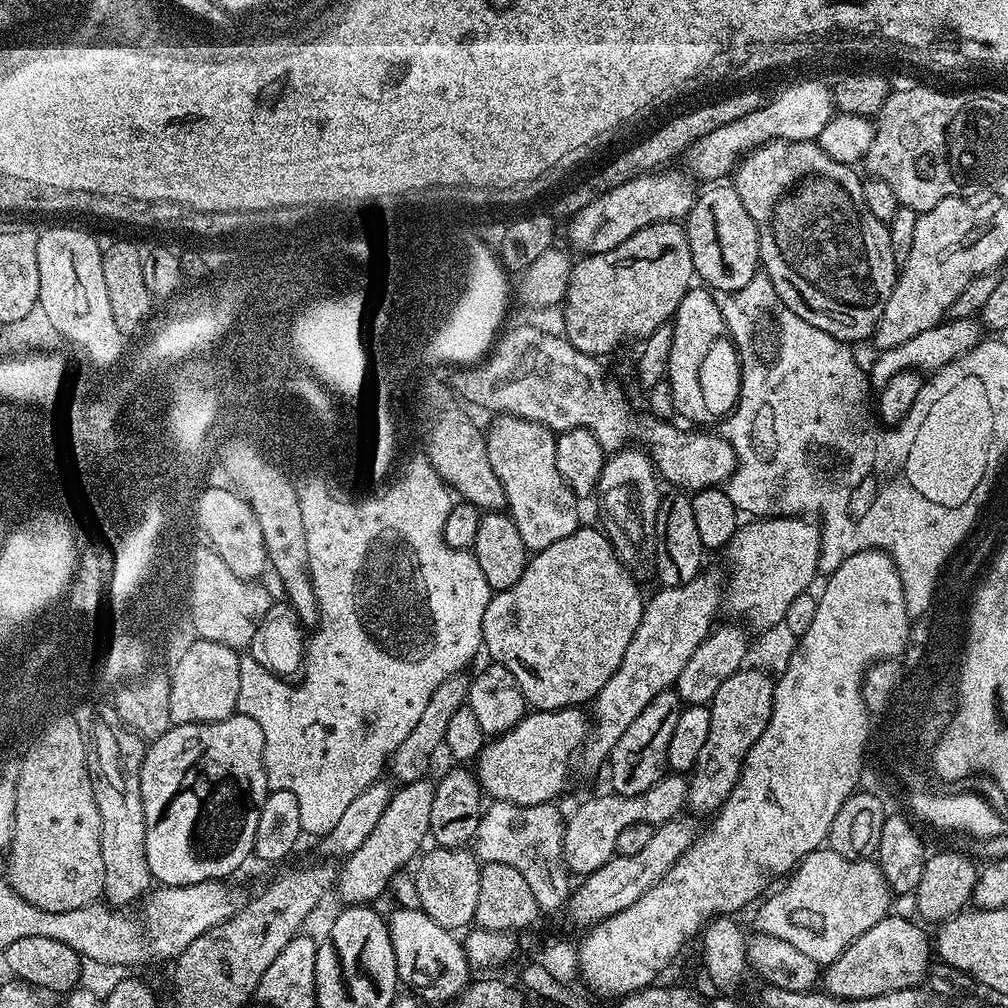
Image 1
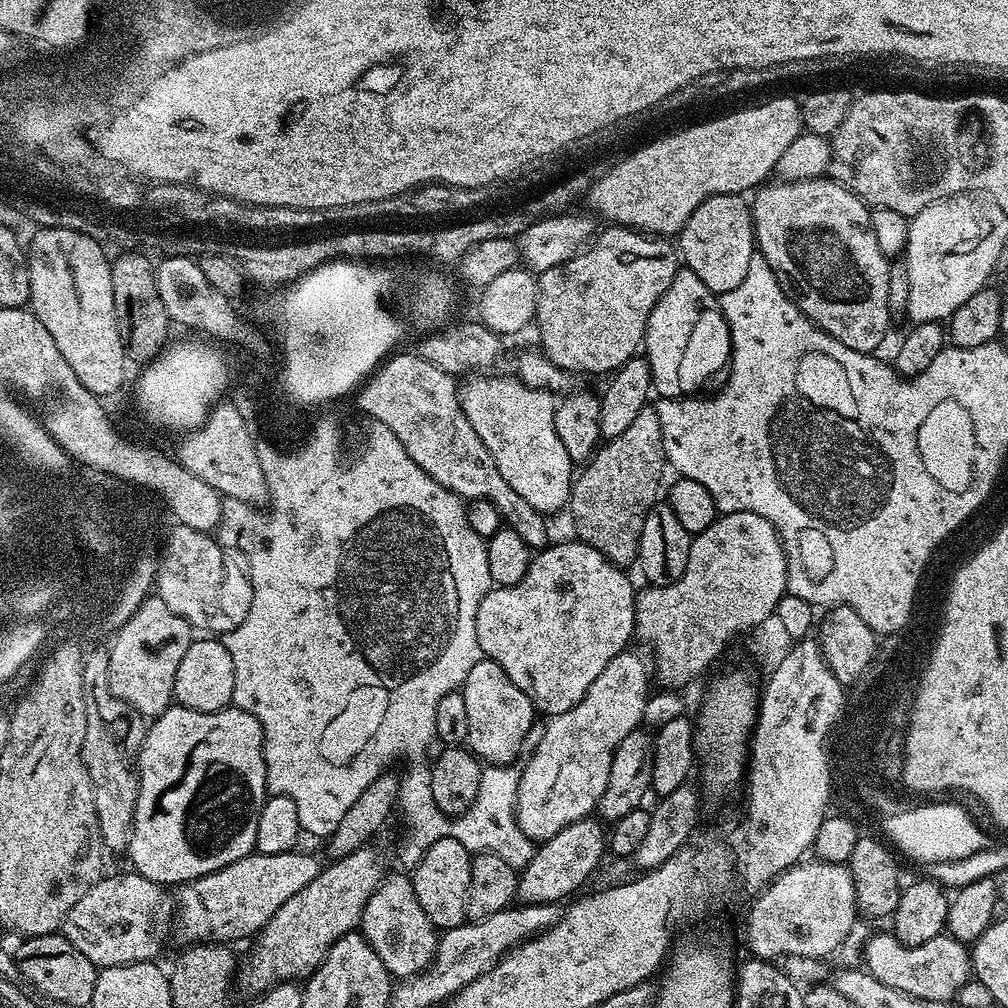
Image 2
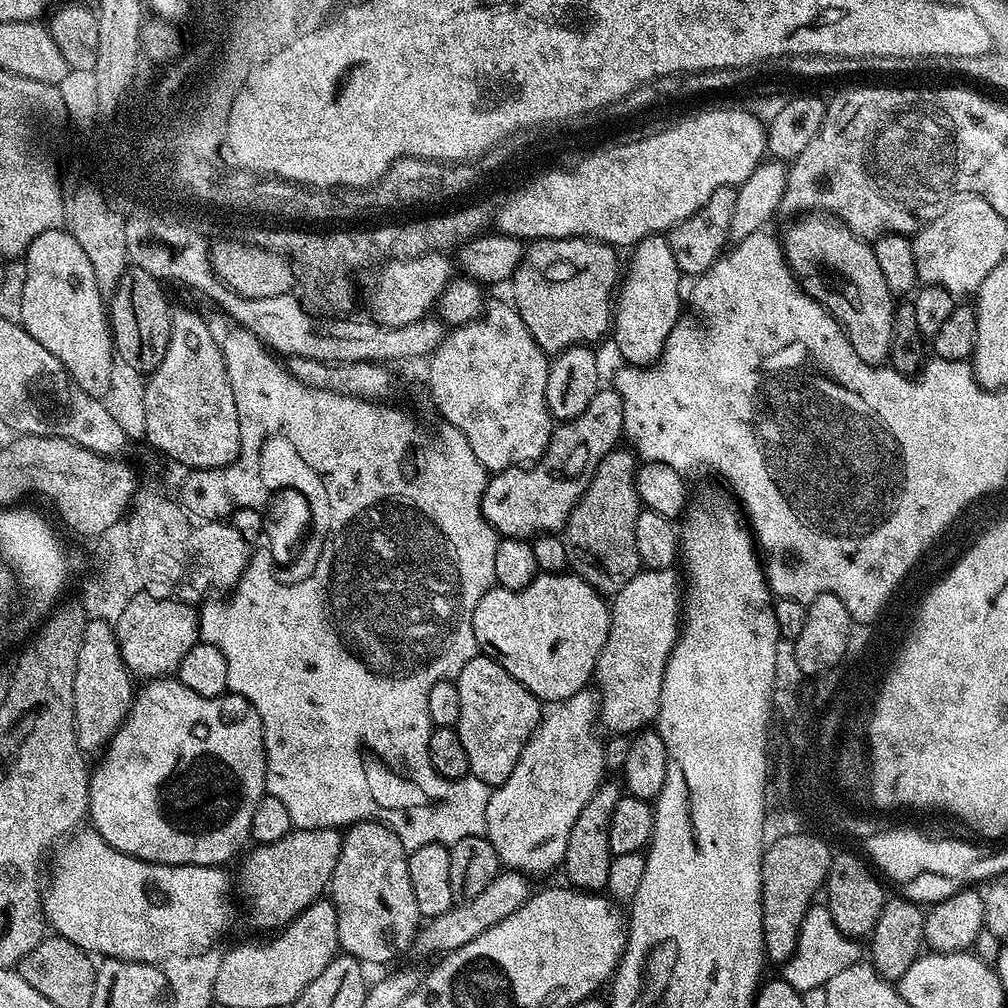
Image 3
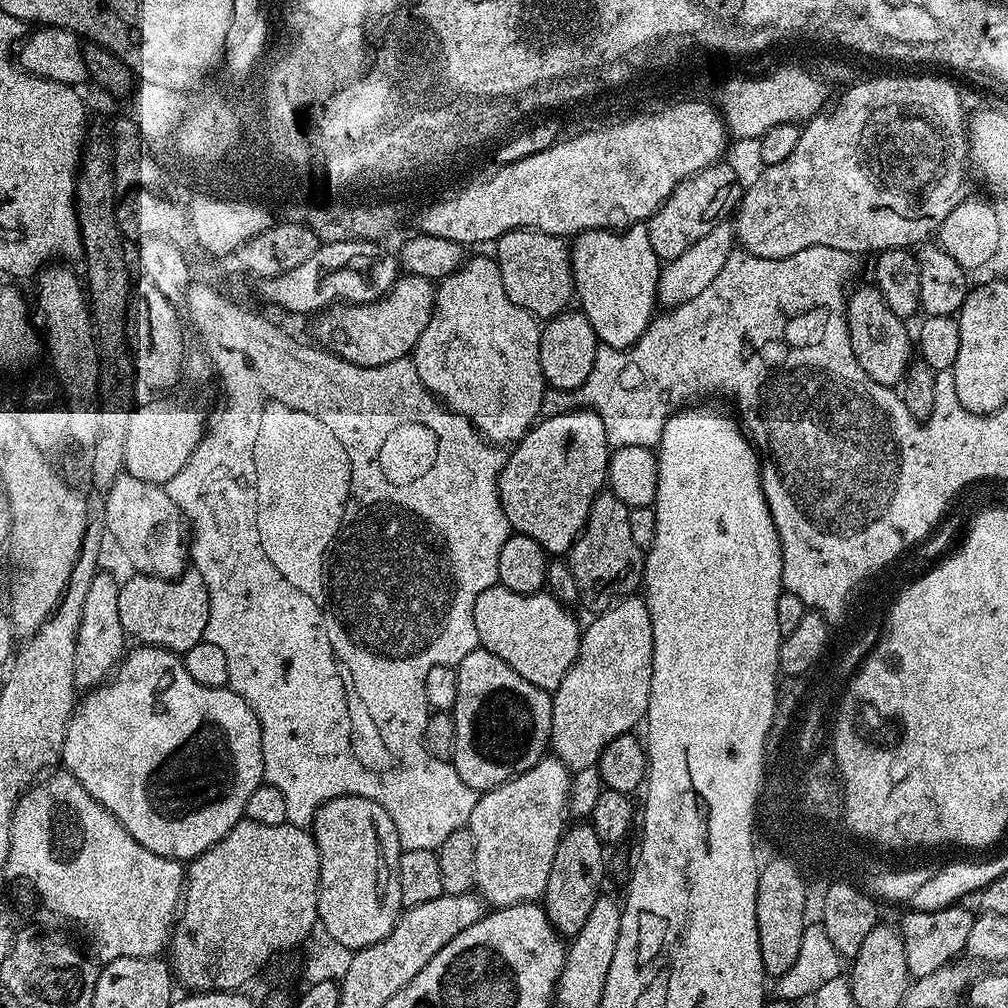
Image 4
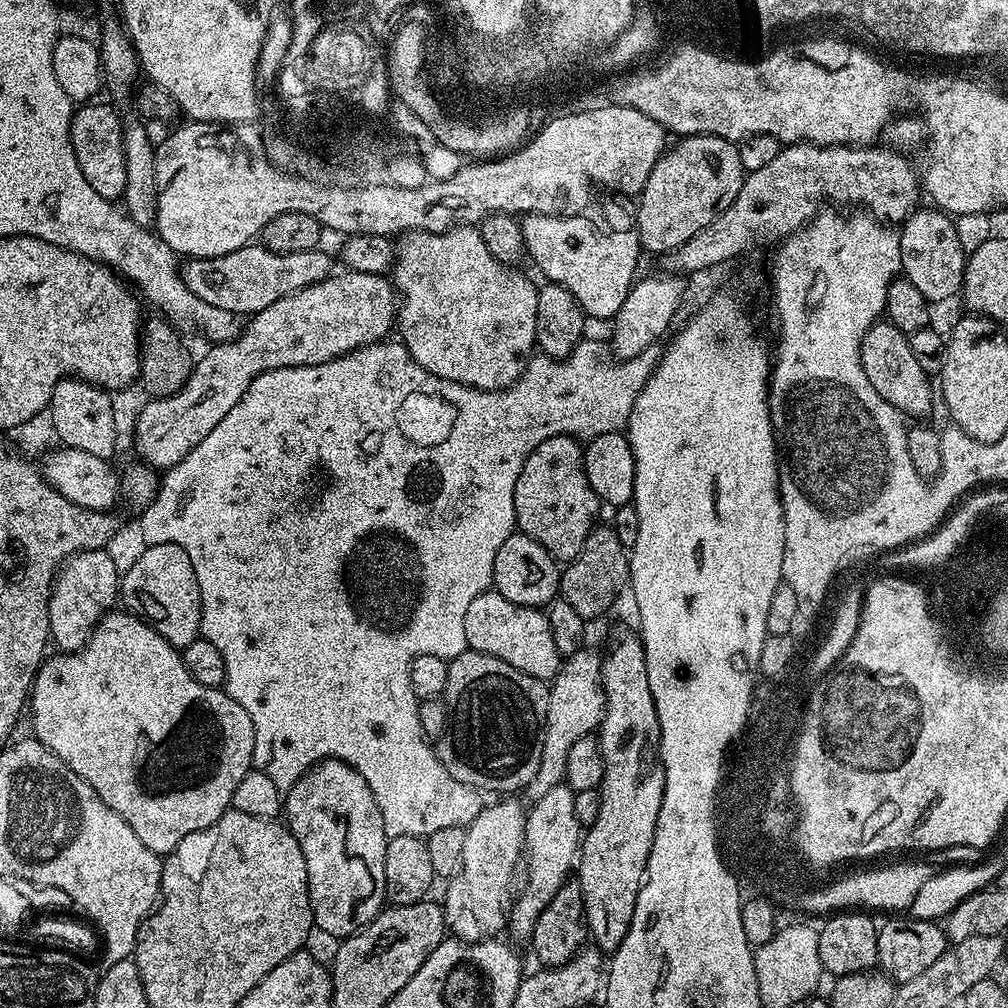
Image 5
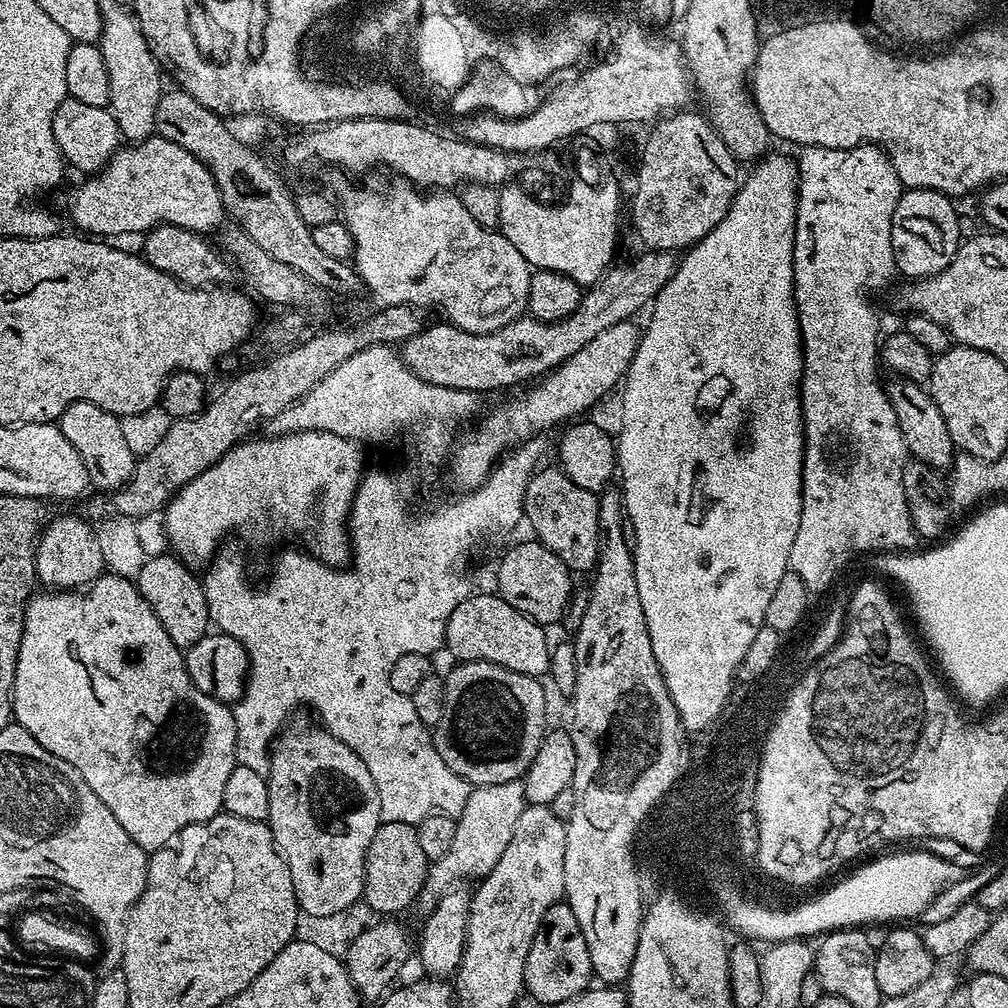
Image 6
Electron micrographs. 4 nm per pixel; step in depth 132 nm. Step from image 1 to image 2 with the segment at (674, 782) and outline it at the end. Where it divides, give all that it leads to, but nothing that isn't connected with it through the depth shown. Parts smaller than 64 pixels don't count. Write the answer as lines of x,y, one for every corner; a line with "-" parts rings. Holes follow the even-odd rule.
585,818
558,830
554,838
543,841
533,851
530,862
519,873
516,900
521,904
556,904
575,897
603,856
606,856
606,828
599,819

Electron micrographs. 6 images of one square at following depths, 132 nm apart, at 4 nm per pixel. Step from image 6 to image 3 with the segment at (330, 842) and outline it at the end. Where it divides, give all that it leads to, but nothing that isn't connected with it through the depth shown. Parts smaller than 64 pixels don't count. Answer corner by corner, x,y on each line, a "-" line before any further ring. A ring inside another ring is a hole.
362,820
343,833
342,854
334,866
330,899
337,912
337,942
347,955
365,965
388,964
416,943
416,934
422,927
422,917
414,902
414,886
410,886
408,857
398,838
387,824
378,820

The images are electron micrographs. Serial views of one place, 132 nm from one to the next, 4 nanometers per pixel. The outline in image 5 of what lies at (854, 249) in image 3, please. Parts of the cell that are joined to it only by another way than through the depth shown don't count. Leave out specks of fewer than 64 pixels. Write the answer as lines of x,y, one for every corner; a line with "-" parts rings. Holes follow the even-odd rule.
877,322
870,325
866,334
860,338
860,364
866,370
866,378
870,378
870,386
890,402
905,417
924,418
924,415
932,408
932,392
934,396
934,384
928,373
918,366
918,361
914,358
914,350
910,350
908,336
902,330
898,330
892,324
887,322

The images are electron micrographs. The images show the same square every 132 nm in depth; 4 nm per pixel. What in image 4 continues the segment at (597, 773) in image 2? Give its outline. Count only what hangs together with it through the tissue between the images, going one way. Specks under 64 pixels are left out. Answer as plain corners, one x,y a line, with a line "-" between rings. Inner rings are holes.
546,754
530,770
518,774
513,780
507,780
502,786
491,788
490,791
483,793
483,795
477,799
474,810
470,814
466,826
474,834
474,862
476,863
475,887
478,889
479,895
483,897
493,909
514,906
515,904
536,902
543,897
544,891
546,890
546,878
550,878
550,862
554,862
554,854
558,850
560,840
563,838
566,831
564,816
567,817
569,815
568,795
572,789
572,777
573,773
568,771
568,767
565,766
555,754

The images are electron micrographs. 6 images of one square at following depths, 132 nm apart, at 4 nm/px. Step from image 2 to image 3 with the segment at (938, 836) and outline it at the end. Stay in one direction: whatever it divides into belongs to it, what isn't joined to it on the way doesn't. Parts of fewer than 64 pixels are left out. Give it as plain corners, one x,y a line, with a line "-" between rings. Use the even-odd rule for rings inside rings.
893,830
891,835
876,836
875,839
868,840
870,852
866,855
867,859
881,873
884,871
890,879
898,882
905,882
925,873
956,875
966,870
970,862
979,860
981,849
977,845
975,848
964,840
939,840
930,835
927,831

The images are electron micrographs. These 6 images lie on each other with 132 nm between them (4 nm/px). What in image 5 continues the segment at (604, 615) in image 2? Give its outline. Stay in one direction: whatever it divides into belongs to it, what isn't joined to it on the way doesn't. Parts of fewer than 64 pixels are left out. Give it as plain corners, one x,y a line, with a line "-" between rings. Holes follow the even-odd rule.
494,590
478,594
466,610
466,642
469,649
490,654
535,680
551,682
560,673
562,657
554,646
550,622
541,609
518,606

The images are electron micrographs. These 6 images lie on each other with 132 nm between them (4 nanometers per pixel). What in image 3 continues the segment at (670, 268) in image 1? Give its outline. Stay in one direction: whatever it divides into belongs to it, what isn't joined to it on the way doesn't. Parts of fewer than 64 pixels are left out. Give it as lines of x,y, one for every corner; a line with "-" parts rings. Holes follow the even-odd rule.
571,236
561,240
534,240
525,247
522,262
518,266
518,270
514,270
510,281
510,287
512,287
512,297
510,297
510,300
516,309
516,313
522,318
522,322
526,322
526,330
530,330
534,342
546,354
562,352
564,349
572,348
576,344
592,346
595,345
595,340
600,340
603,336
607,337
609,335
614,315
613,293
617,291
618,285
622,280
622,260
620,264
620,260
616,255
618,255
618,252
613,245
603,244
601,240
585,240
582,236

